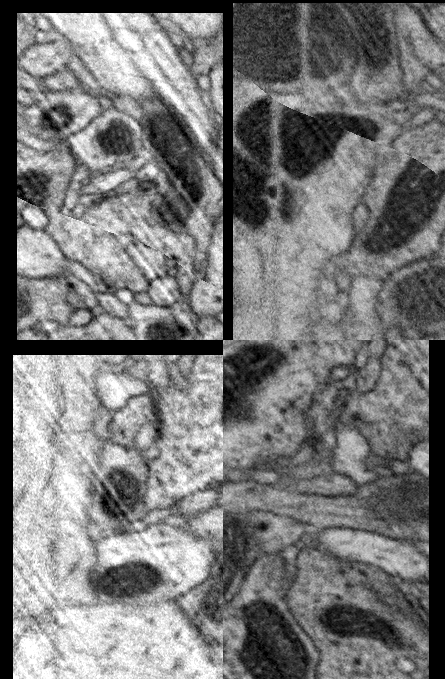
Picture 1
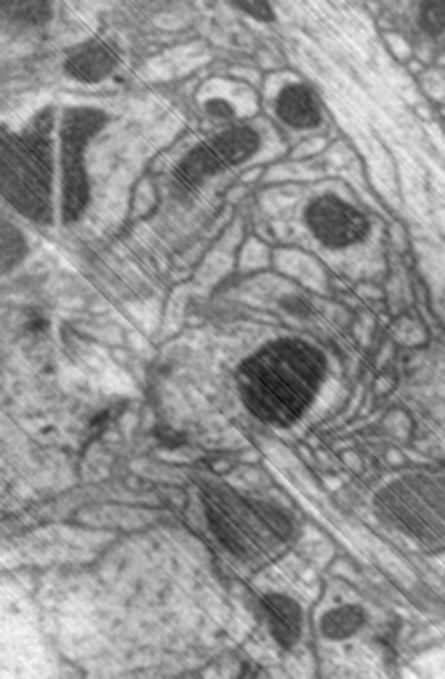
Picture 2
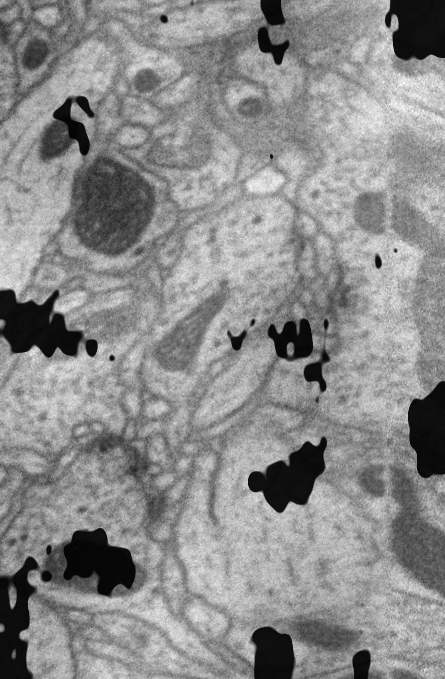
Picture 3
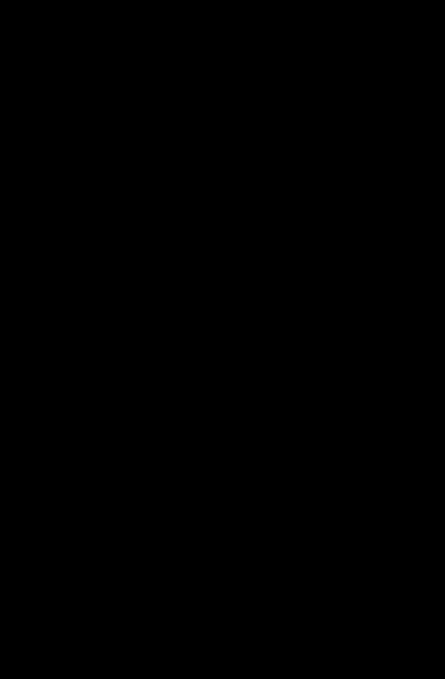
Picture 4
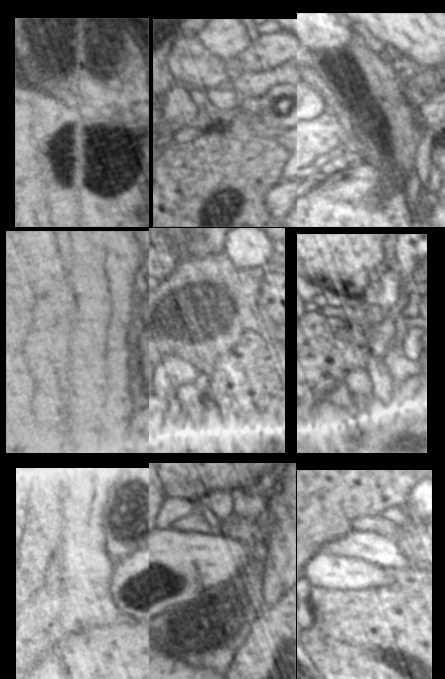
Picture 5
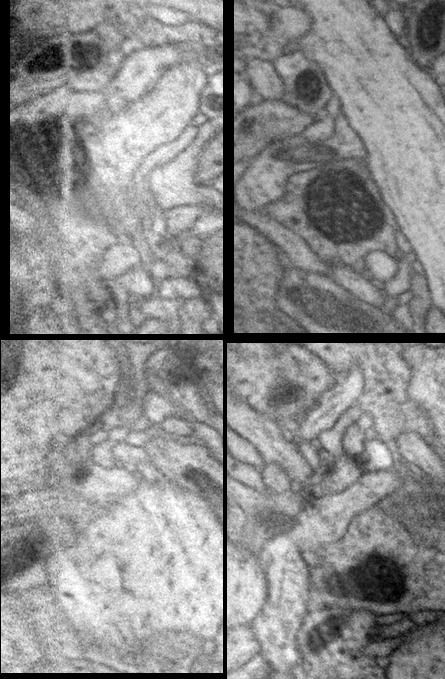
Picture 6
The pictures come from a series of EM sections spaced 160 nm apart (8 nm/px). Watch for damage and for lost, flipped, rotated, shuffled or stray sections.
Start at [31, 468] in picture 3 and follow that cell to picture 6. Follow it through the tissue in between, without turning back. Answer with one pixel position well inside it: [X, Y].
[276, 625]

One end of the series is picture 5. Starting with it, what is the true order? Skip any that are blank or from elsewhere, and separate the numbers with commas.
5, 1, 2, 6, 3

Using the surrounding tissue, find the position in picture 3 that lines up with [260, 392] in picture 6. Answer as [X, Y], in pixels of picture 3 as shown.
[188, 389]

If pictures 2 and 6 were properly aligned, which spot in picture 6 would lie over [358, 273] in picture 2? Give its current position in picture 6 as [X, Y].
[369, 266]

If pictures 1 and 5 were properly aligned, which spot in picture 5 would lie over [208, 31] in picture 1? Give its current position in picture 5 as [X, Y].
[408, 23]

